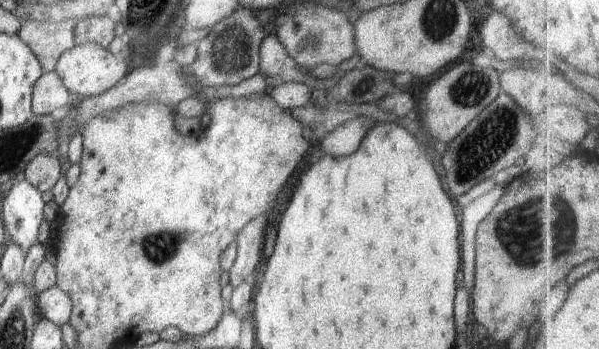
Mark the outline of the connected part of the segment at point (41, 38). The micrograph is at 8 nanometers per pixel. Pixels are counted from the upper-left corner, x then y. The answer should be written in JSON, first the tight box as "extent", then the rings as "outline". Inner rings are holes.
{"extent":[17,18,76,72],"outline":[[[69,18],[61,22],[28,21],[17,31],[34,52],[42,69],[49,72],[55,69],[59,57],[75,46],[73,29],[76,20]]]}

